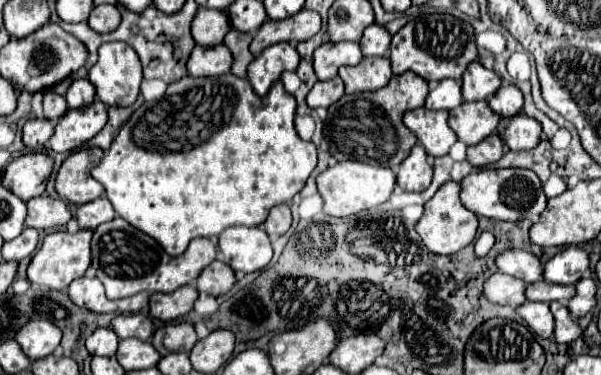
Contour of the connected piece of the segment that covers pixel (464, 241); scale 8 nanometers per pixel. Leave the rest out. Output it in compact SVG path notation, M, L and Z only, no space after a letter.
M448 181L442 189L424 205L424 215L416 223L416 231L420 233L424 245L436 255L452 255L466 245L470 245L476 237L478 217L470 209L466 209L460 201L460 185L456 181Z

